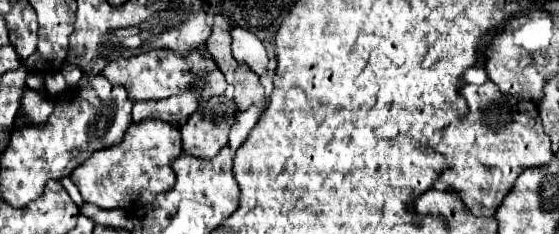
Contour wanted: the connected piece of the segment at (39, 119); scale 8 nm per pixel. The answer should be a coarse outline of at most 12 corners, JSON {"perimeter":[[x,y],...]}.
{"perimeter":[[26,90],[22,112],[30,124],[46,122],[54,102]]}

